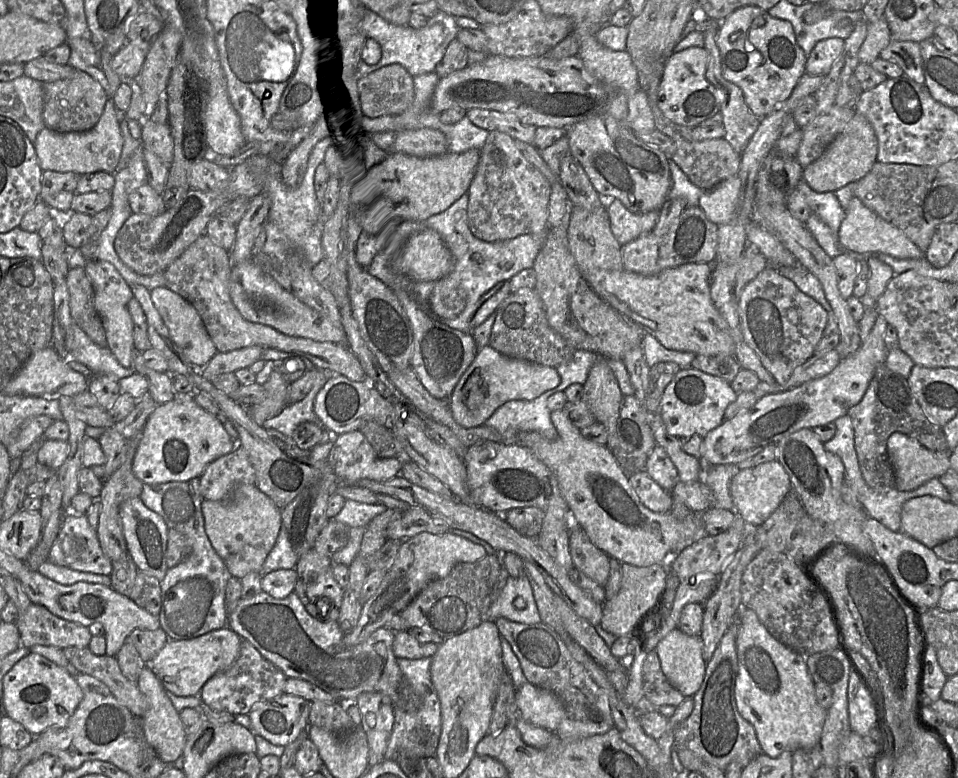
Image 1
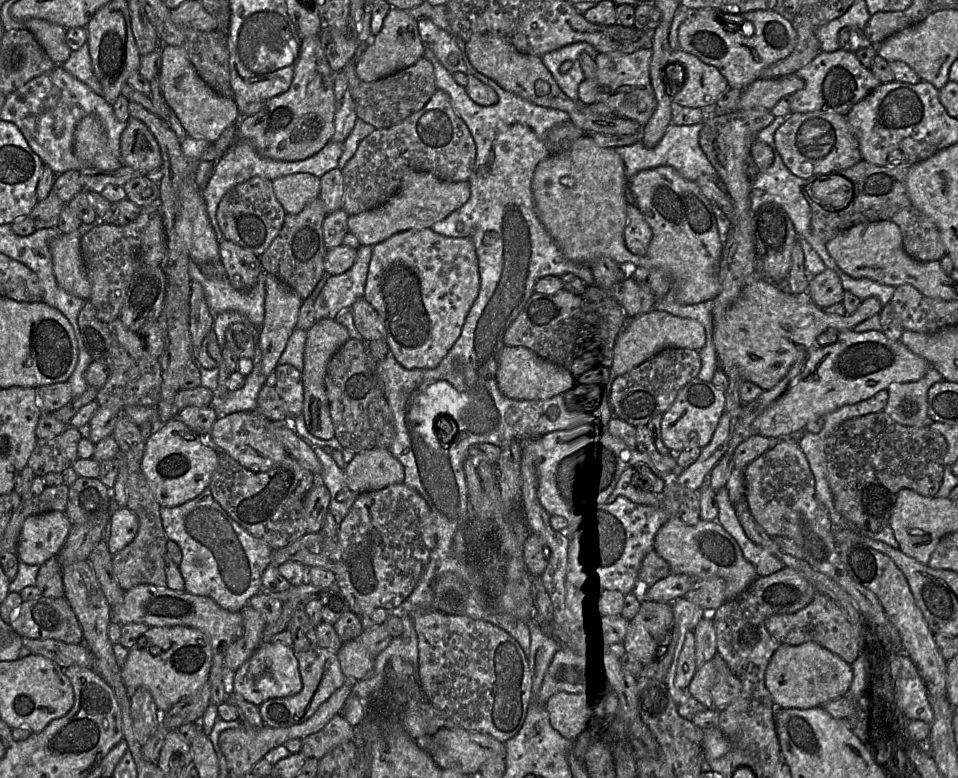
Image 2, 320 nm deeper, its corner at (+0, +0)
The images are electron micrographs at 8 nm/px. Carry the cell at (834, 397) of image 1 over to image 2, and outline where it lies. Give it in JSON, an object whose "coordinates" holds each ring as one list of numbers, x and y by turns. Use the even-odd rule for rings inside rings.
{"coordinates":[[853,330,839,331,835,343,810,350,805,367,794,387,785,398,766,409,753,421,751,434,768,439,790,434,845,405,871,398,877,392,887,389,892,383,918,381,930,367,924,358,911,352,900,341,889,340,882,331,871,330,862,333]]}

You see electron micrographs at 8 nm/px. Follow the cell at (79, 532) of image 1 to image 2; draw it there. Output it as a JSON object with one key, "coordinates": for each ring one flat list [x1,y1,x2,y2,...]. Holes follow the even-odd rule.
{"coordinates":[[120,507,110,516,110,537,107,547,111,555,115,555,131,543,137,535,139,521,137,516,127,507]]}

